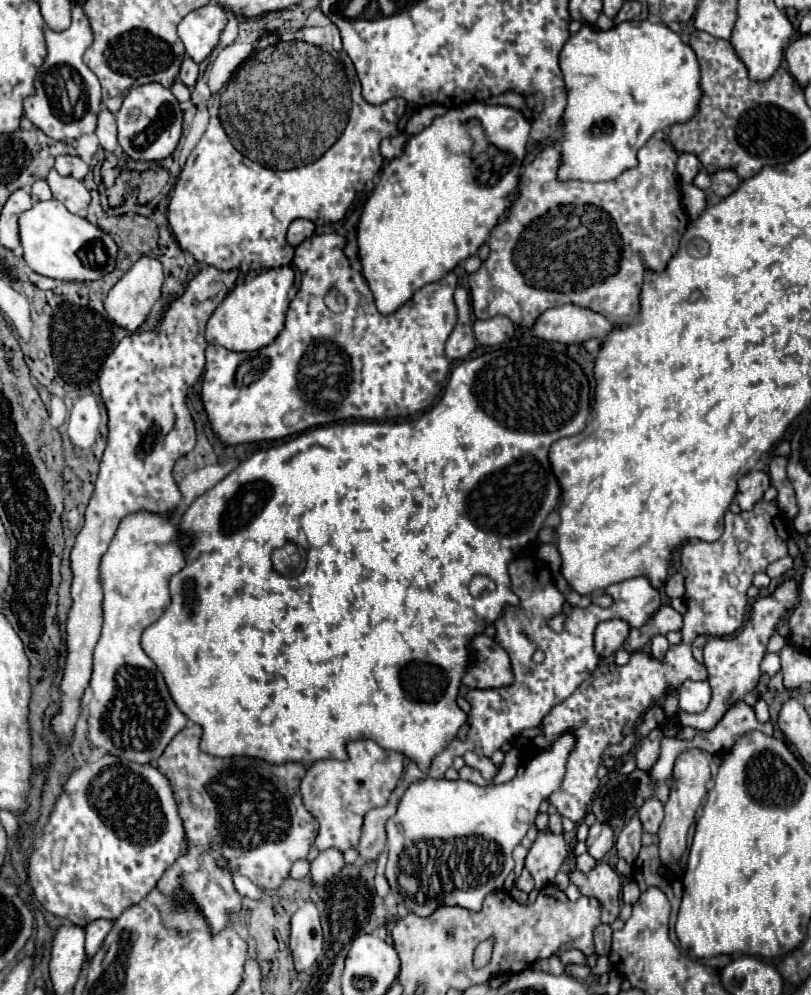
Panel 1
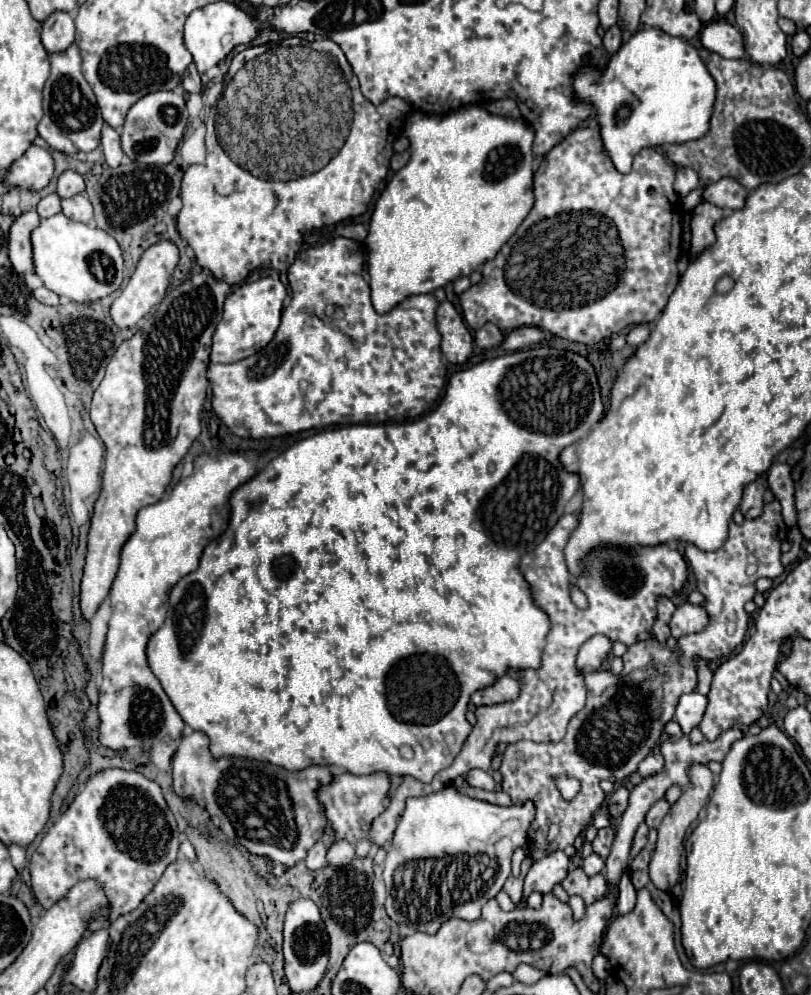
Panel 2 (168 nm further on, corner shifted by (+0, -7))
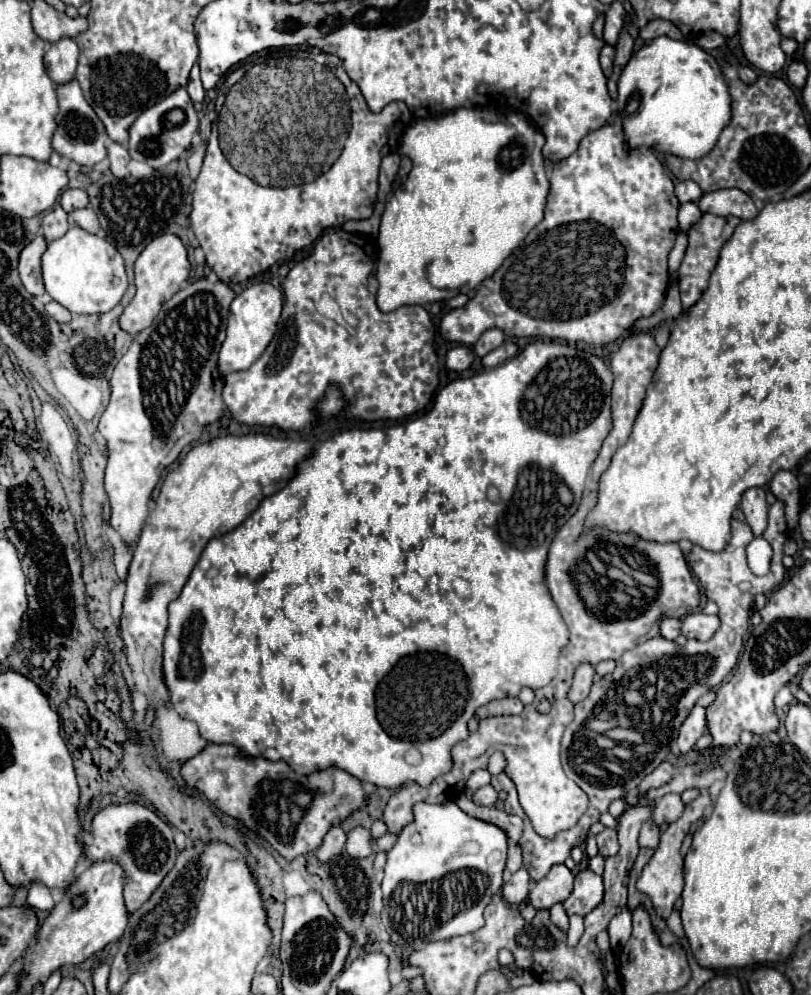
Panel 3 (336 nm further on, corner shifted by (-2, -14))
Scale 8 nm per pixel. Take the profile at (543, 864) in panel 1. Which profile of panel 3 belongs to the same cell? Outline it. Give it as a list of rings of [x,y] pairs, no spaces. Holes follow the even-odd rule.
[[[555,865],[551,871],[533,885],[529,901],[535,909],[551,909],[551,905],[565,901],[573,891],[573,873],[565,865]]]

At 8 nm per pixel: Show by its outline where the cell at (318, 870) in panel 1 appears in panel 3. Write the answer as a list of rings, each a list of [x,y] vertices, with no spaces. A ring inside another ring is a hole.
[[[355,827],[355,829],[347,835],[345,853],[351,855],[353,859],[365,859],[367,855],[371,855],[371,853],[373,853],[373,841],[371,841],[369,829],[365,829],[365,827]]]

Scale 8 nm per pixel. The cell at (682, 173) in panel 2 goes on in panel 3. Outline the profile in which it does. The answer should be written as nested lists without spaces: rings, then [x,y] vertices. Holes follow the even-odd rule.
[[[677,181],[675,195],[681,203],[687,203],[687,201],[699,201],[703,191],[695,181]]]

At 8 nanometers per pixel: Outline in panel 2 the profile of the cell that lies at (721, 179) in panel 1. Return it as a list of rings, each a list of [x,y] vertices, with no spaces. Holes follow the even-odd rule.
[[[721,178],[719,182],[713,182],[705,186],[703,200],[725,208],[725,210],[739,210],[745,206],[747,190],[733,178]]]

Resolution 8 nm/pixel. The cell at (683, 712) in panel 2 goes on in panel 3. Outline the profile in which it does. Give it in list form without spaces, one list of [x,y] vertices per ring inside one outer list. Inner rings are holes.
[[[695,705],[687,719],[683,721],[681,729],[679,729],[679,737],[677,737],[677,747],[681,753],[687,753],[695,747],[695,741],[705,733],[707,725],[705,725],[705,707]]]

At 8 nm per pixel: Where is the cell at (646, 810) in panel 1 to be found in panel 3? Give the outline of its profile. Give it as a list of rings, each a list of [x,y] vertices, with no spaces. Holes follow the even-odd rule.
[[[669,793],[657,801],[655,811],[653,811],[653,821],[655,821],[655,825],[661,827],[663,823],[673,823],[675,819],[679,819],[681,813],[683,813],[681,797],[675,793]]]

